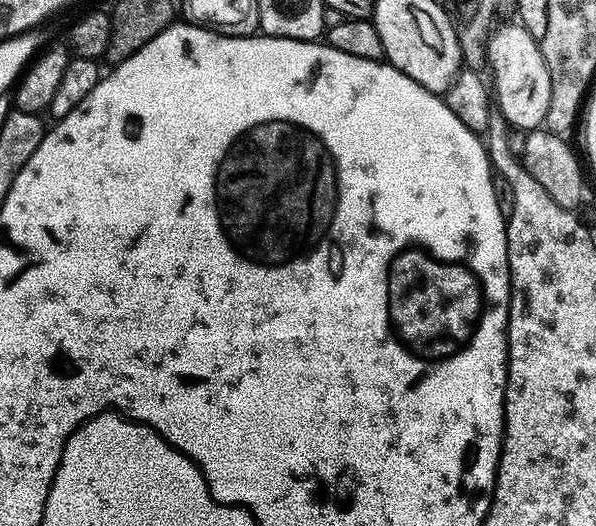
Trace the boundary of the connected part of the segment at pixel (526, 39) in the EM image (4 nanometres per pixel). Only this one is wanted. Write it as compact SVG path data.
M521 23L506 24L491 35L486 46L488 72L494 75L492 80L492 96L502 109L509 127L520 127L527 130L538 130L545 125L548 114L548 98L552 98L552 82L548 78L548 66L544 66L544 58L538 49L538 41L534 40L527 28Z

